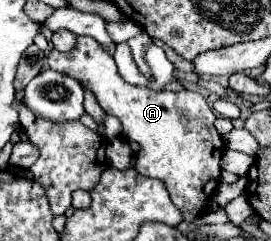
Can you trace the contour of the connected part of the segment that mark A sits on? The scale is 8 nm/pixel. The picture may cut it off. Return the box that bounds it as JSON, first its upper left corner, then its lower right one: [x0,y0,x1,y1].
[47,36,225,222]

